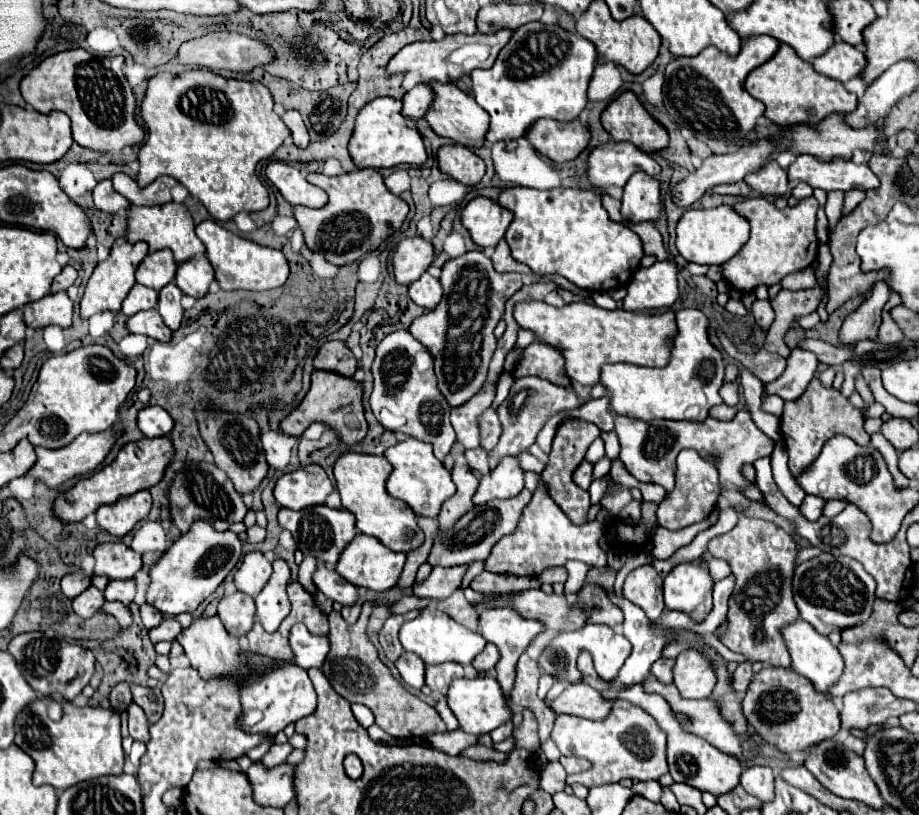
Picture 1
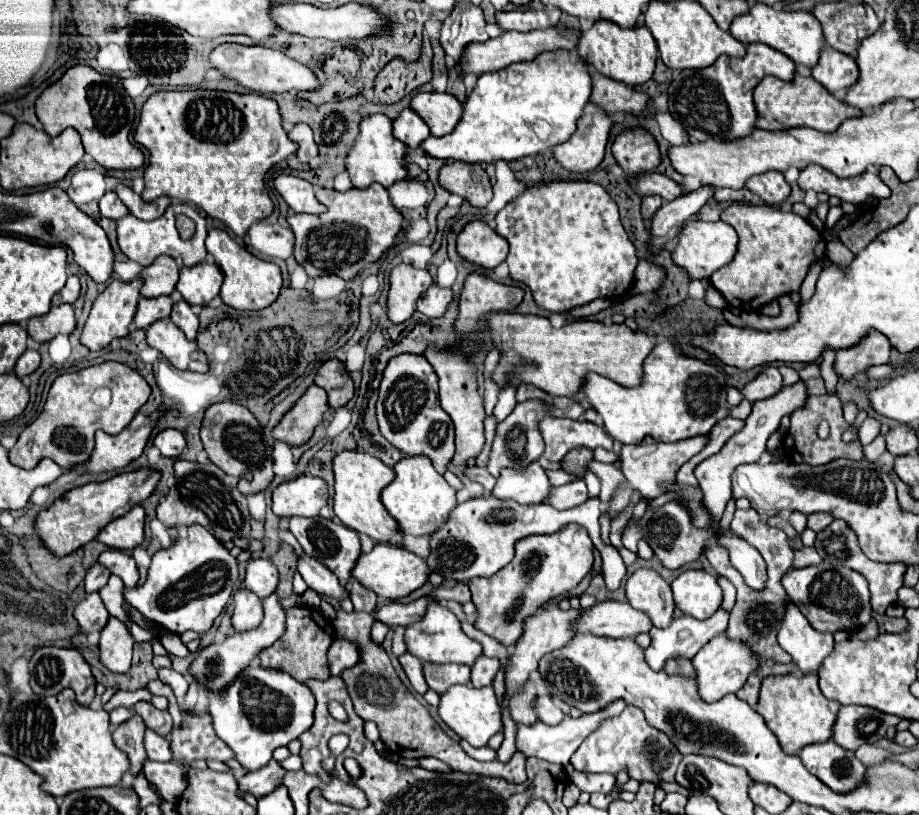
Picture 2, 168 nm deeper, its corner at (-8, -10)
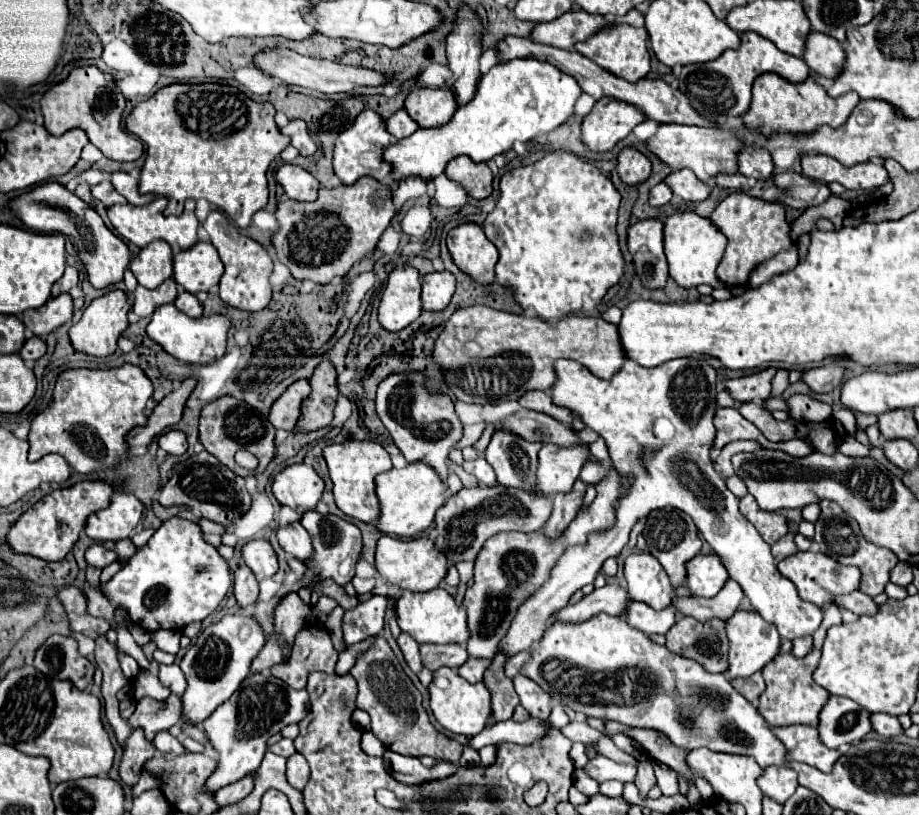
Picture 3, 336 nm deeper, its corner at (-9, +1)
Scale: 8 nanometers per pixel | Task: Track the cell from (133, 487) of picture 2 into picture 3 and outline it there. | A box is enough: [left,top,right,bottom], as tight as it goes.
[8,479,116,561]

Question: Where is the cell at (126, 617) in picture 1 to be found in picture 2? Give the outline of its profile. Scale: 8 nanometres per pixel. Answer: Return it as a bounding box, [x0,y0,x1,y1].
[99,618,133,674]

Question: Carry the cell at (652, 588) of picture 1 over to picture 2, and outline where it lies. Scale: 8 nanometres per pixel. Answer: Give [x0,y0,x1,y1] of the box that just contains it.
[627,568,673,628]

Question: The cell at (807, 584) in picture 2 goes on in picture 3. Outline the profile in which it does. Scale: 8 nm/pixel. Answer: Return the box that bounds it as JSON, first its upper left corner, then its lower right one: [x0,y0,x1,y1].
[778,551,862,607]

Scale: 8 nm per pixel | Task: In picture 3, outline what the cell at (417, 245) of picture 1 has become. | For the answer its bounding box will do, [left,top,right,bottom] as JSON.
[378,265,422,331]

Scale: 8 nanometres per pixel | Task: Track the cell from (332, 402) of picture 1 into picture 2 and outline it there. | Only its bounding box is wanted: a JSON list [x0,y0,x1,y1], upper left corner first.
[271,384,329,446]

